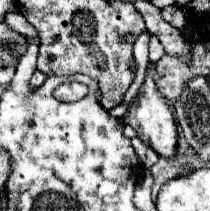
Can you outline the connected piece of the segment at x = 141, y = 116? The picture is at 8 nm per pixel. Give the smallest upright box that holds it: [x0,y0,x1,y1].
[124,62,176,158]

